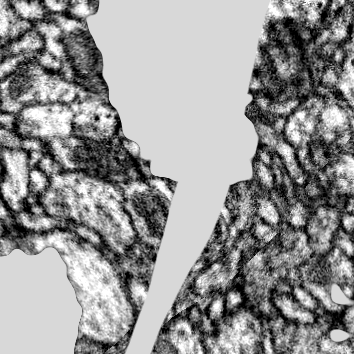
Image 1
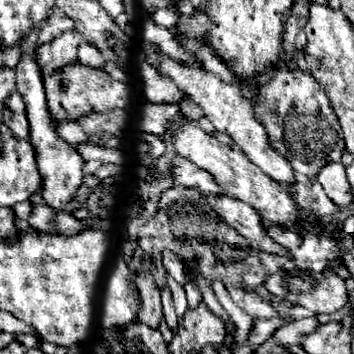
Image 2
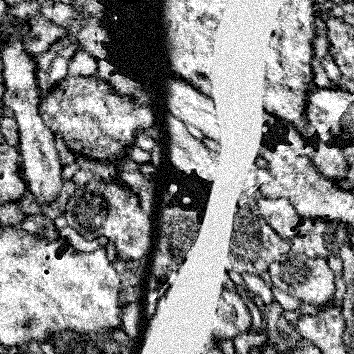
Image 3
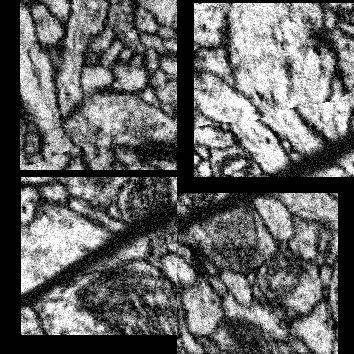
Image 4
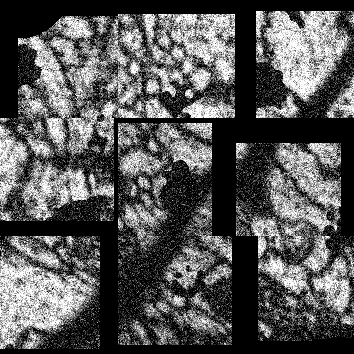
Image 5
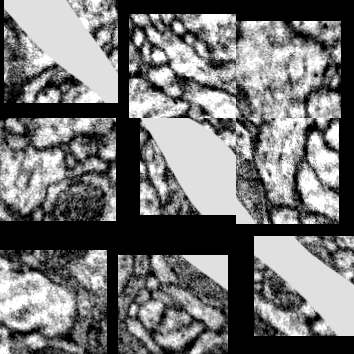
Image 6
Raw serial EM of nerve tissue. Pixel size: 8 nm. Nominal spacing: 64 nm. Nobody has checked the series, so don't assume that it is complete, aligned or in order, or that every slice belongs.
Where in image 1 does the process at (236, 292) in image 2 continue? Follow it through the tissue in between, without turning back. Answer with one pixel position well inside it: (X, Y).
(286, 305)

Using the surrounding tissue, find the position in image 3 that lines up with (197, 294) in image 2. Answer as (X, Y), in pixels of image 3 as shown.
(225, 290)

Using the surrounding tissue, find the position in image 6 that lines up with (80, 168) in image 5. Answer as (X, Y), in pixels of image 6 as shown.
(54, 152)

